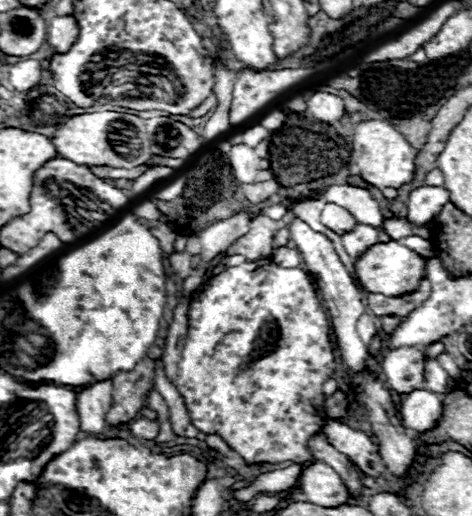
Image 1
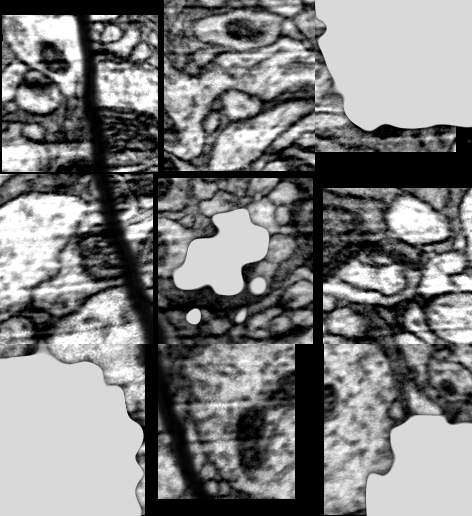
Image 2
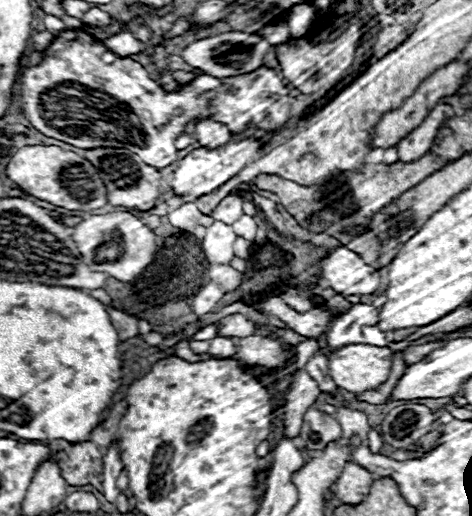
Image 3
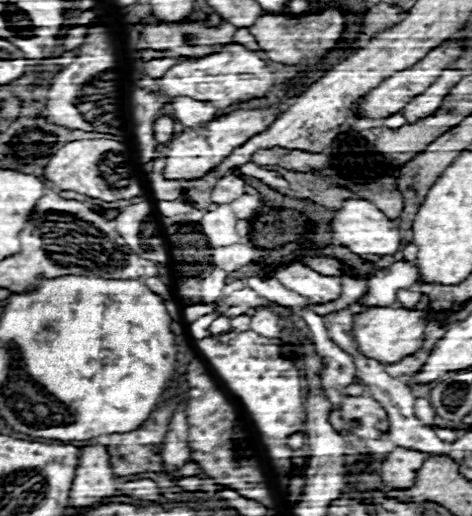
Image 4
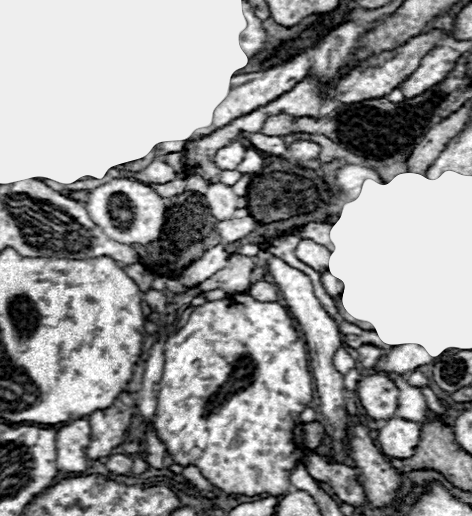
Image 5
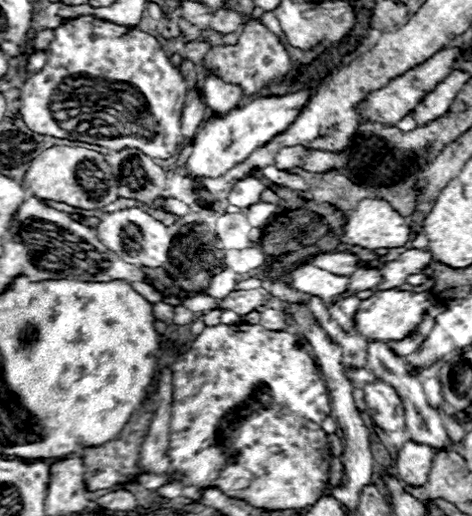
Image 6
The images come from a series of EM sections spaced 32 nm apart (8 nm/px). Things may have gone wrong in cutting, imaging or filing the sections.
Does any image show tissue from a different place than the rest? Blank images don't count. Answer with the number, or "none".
none

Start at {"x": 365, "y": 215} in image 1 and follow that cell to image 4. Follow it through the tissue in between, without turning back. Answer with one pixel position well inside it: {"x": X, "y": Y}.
{"x": 328, "y": 267}

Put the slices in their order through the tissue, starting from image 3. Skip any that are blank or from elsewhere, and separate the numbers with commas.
3, 2, 4, 6, 5, 1

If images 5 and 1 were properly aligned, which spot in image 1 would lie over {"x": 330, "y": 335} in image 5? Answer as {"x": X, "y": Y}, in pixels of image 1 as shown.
{"x": 353, "y": 302}

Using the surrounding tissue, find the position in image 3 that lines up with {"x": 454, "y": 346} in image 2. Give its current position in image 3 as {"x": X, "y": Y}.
{"x": 336, "y": 403}

